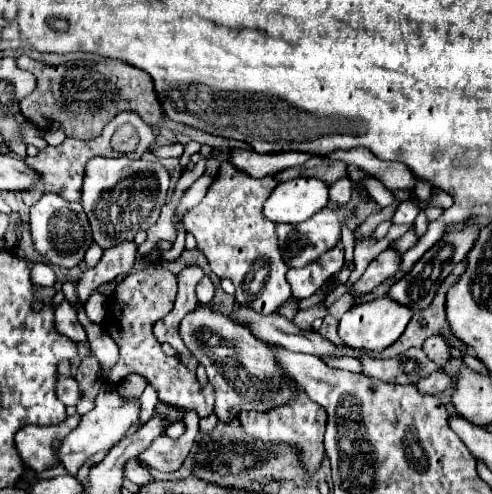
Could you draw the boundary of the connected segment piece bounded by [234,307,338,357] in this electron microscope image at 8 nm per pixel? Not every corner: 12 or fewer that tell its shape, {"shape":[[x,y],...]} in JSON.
{"shape":[[234,309],[258,339],[288,351],[338,357],[316,331],[302,331],[278,313]]}

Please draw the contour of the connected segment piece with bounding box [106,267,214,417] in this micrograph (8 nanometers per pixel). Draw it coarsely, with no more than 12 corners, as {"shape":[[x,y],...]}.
{"shape":[[168,269],[128,273],[108,301],[120,349],[106,383],[138,373],[158,401],[208,417],[214,387],[168,357],[152,327],[174,307]]}

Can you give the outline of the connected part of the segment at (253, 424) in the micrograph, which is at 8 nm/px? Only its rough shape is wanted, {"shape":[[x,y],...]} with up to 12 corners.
{"shape":[[302,391],[264,413],[242,411],[248,435],[302,451],[314,473],[324,457],[324,407]]}

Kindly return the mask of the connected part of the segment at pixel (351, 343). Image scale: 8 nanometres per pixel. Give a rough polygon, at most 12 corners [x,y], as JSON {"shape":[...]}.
{"shape":[[390,297],[358,303],[338,325],[348,347],[382,351],[412,311]]}

